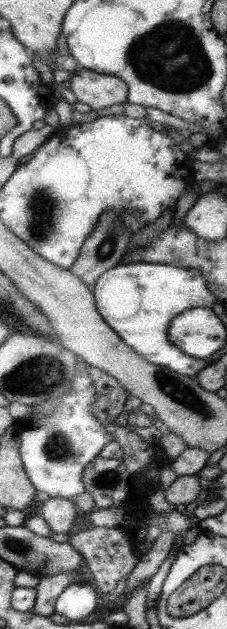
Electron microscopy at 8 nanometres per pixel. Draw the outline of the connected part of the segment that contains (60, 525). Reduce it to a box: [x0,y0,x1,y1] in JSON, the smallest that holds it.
[40,497,79,534]

